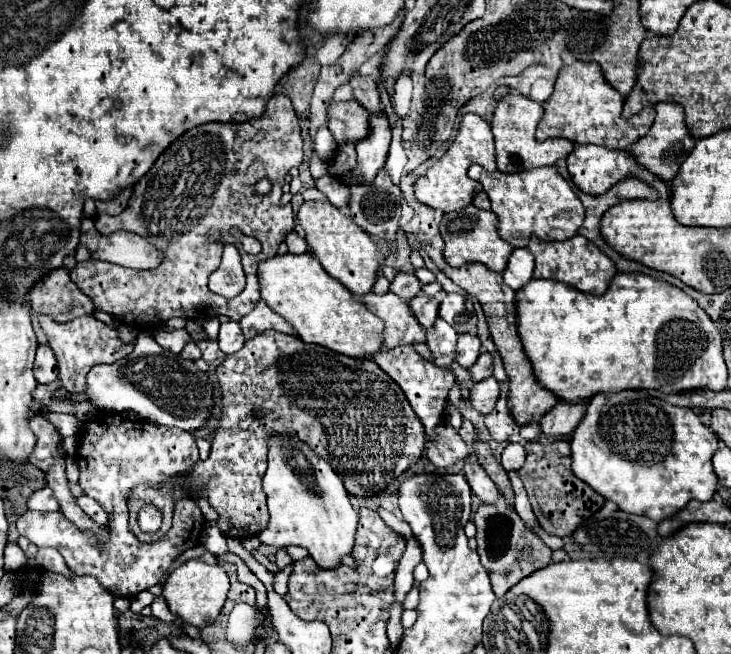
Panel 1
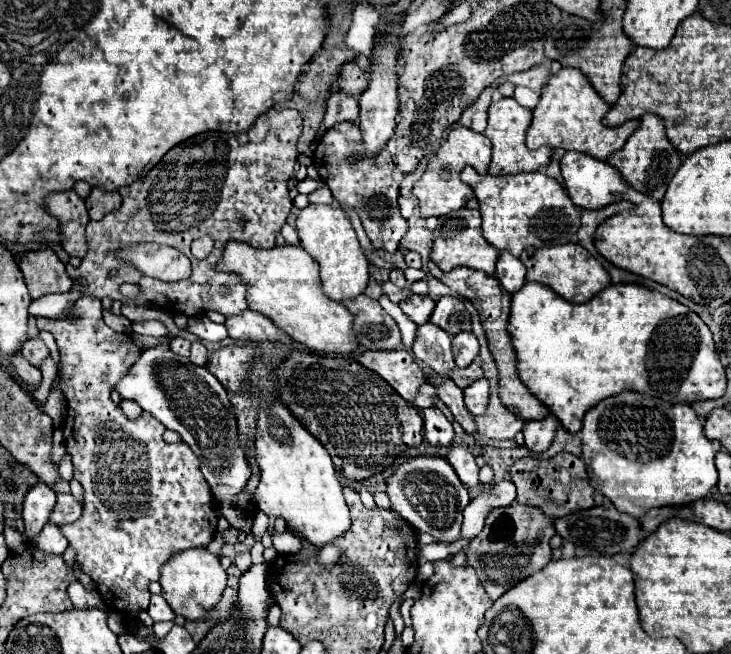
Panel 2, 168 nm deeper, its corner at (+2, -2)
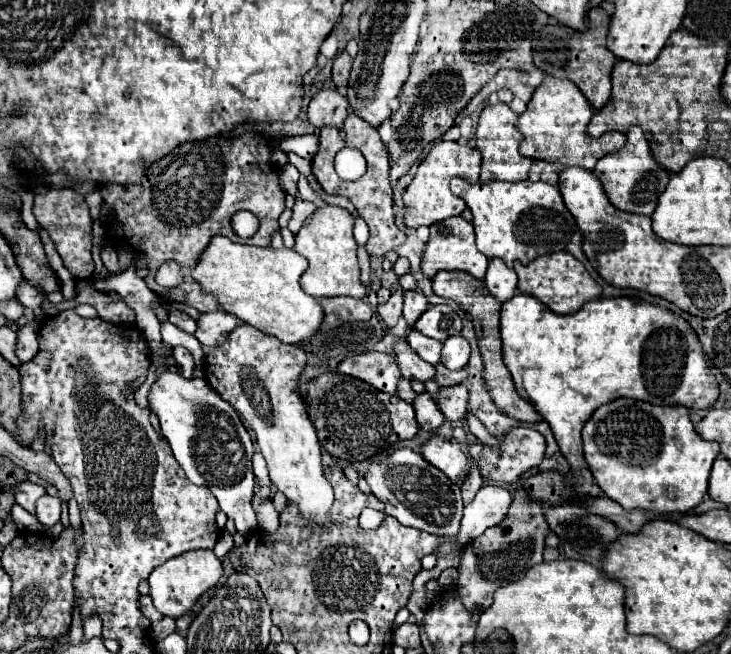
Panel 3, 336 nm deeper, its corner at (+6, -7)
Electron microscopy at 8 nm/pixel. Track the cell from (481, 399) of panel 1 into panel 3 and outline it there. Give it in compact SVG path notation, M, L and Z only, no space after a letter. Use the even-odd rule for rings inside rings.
M450 386L440 388L440 410L446 416L446 420L464 420L468 414L468 386Z

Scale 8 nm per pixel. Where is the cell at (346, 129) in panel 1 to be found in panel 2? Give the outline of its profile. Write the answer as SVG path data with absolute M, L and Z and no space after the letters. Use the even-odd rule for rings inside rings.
M332 93L326 99L326 111L324 111L324 125L326 129L334 127L336 123L344 123L344 121L356 121L358 119L358 101L348 95L348 93Z

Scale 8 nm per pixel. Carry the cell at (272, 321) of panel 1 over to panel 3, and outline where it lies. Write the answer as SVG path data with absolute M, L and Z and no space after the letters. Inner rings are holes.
M208 312L208 314L202 314L198 318L196 338L200 340L200 344L218 346L218 344L222 344L228 338L228 334L234 328L238 328L242 324L244 322L240 318L234 318L228 312Z

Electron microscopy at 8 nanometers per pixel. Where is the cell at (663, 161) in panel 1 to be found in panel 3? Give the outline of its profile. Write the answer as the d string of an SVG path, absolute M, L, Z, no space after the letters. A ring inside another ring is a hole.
M632 126L626 136L628 136L628 140L626 140L624 148L600 158L594 168L594 174L600 178L610 202L614 202L616 208L650 216L658 204L658 196L664 192L664 188L670 180L670 172L666 168L662 168L656 162L656 158L652 156L650 144L640 126Z

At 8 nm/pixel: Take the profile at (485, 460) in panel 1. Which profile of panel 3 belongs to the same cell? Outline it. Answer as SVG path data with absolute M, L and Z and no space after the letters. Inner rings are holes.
M400 340L394 350L396 350L396 362L406 380L428 382L428 380L436 378L436 368L428 366L428 362L424 362L420 356L416 356L416 352L406 344L406 340Z

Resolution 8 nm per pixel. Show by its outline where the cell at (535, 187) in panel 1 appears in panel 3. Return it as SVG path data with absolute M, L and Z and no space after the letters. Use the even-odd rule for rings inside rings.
M454 178L452 192L460 196L468 208L472 210L472 224L476 230L476 246L478 250L492 258L502 258L510 268L514 260L528 264L536 256L554 254L566 250L572 234L578 230L574 216L564 206L564 200L552 184L546 182L488 182L488 184L472 184L466 190L466 180Z

